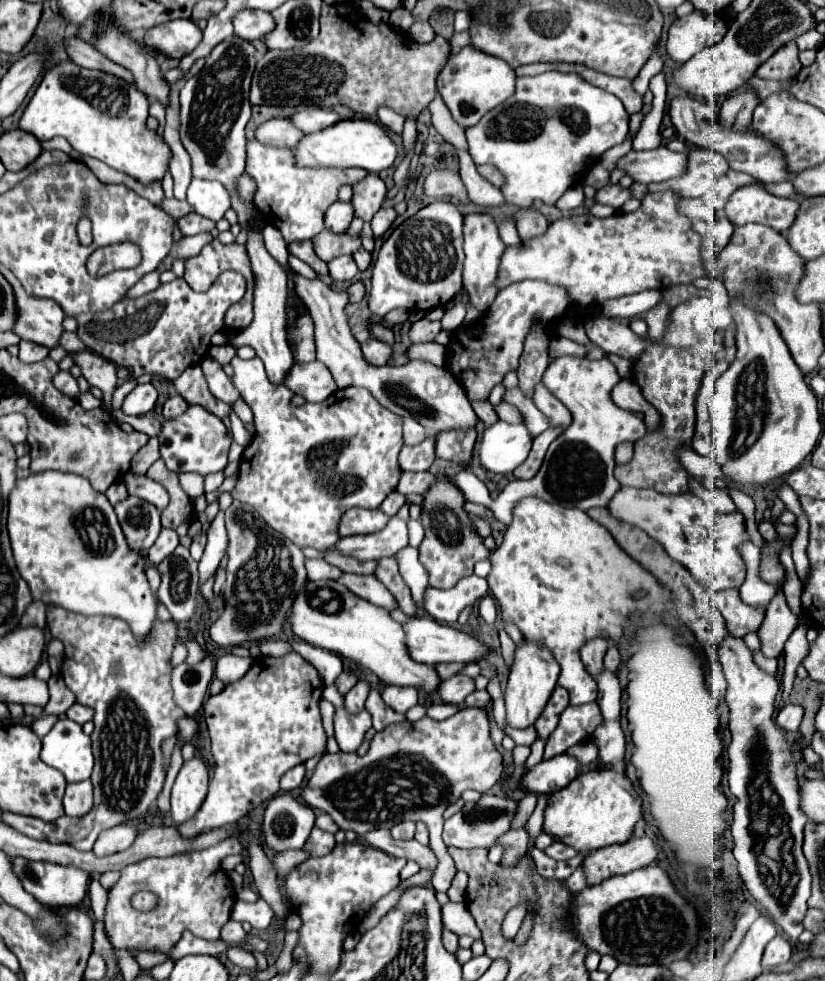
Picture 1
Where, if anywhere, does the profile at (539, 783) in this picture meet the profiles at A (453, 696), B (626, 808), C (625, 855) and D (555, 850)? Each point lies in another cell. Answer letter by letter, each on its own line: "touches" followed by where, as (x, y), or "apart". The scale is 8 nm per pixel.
A: apart
B: touches (564, 786)
C: apart
D: apart

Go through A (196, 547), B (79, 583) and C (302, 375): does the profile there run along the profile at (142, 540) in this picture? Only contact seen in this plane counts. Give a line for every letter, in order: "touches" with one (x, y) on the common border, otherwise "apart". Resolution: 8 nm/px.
A: apart
B: touches (124, 533)
C: apart

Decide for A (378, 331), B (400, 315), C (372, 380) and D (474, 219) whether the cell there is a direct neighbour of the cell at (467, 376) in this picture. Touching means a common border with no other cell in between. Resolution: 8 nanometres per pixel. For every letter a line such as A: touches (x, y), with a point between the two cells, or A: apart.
A: apart
B: apart
C: touches (457, 382)
D: touches (491, 302)

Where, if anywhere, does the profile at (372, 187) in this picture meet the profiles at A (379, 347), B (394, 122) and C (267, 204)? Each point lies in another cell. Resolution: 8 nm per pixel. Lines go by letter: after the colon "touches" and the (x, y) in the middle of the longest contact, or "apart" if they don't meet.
A: apart
B: apart
C: touches (361, 180)

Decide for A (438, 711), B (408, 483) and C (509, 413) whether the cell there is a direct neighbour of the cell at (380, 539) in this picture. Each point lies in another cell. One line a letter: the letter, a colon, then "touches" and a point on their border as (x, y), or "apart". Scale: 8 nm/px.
A: apart
B: apart
C: apart

